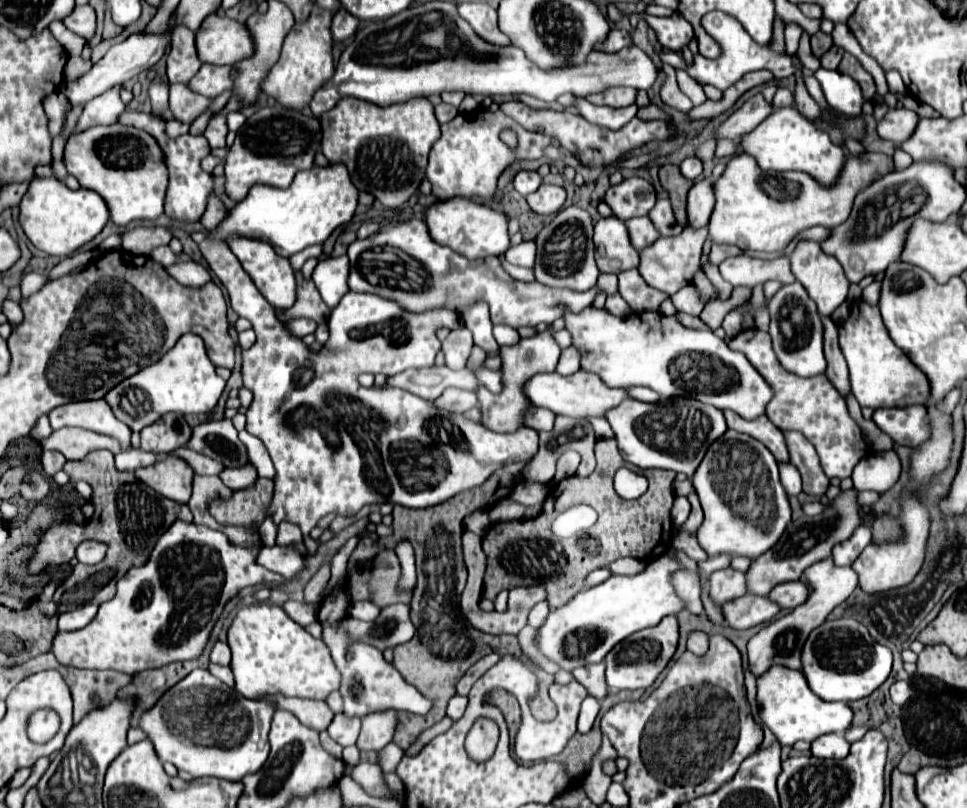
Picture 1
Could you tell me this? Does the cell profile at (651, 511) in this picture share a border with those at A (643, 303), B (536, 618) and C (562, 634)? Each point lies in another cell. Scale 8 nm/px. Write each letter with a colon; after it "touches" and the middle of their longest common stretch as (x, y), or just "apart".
A: apart
B: touches (548, 604)
C: touches (568, 600)

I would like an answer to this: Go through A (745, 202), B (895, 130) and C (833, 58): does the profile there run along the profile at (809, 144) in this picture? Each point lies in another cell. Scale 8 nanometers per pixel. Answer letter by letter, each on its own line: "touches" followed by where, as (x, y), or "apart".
A: touches (796, 171)
B: apart
C: apart

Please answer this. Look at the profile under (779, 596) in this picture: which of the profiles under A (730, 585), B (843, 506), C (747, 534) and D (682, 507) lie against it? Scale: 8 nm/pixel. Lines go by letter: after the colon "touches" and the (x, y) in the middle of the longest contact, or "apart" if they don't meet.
A: apart
B: touches (782, 583)
C: apart
D: apart

